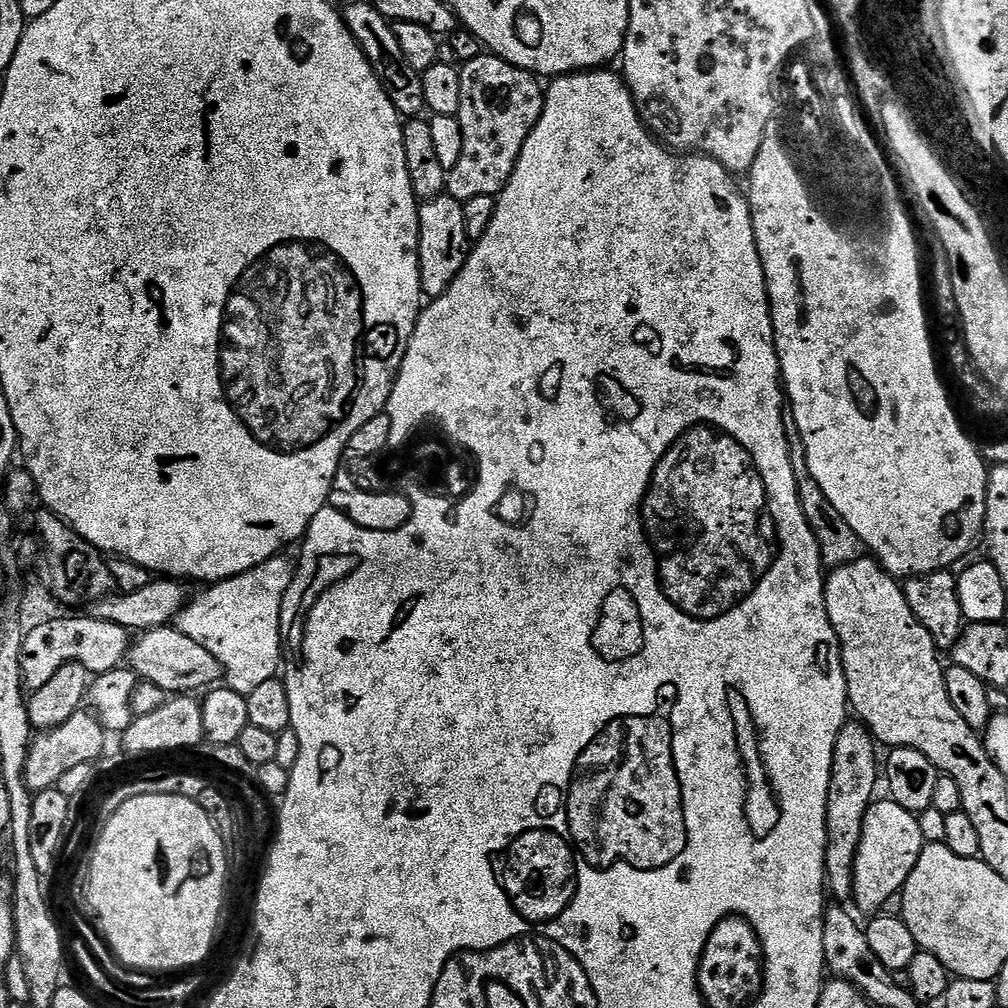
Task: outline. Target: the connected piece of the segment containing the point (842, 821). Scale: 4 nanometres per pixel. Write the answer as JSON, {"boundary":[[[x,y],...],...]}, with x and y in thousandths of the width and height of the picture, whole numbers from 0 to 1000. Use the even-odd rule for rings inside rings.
{"boundary":[[[852,716],[837,718],[831,728],[831,736],[827,736],[823,788],[819,792],[817,876],[820,888],[829,895],[841,895],[846,892],[847,857],[855,831],[856,813],[859,812],[859,806],[870,789],[869,773],[872,775],[875,770],[871,754],[869,758],[869,742],[871,743],[871,738],[865,727]]]}

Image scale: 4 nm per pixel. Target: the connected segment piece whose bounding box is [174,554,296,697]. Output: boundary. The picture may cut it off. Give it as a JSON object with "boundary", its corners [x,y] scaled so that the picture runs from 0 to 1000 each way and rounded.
{"boundary":[[[285,551],[269,552],[264,558],[252,562],[226,575],[219,575],[216,579],[203,582],[194,592],[184,598],[173,616],[173,621],[184,627],[196,641],[204,641],[212,653],[222,663],[222,675],[225,682],[236,688],[246,691],[260,677],[275,674],[278,663],[278,643],[280,647],[280,632],[278,630],[278,610],[280,597],[284,593],[284,585],[288,585],[288,577],[292,573],[294,564],[291,557],[285,556]]]}

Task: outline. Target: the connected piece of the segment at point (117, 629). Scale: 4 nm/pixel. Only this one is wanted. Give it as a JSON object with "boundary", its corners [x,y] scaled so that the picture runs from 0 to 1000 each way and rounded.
{"boundary":[[[65,609],[61,616],[49,617],[31,625],[22,637],[21,667],[24,682],[35,685],[46,681],[54,669],[66,659],[85,661],[88,669],[98,669],[105,665],[113,665],[124,658],[129,642],[128,624],[117,621],[113,617],[95,615],[90,609],[71,611]]]}

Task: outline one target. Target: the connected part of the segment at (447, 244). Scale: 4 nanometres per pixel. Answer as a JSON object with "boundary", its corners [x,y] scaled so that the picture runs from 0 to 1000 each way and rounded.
{"boundary":[[[443,192],[420,199],[417,208],[417,288],[422,295],[432,296],[454,276],[466,253],[466,239],[462,232],[460,202]]]}

